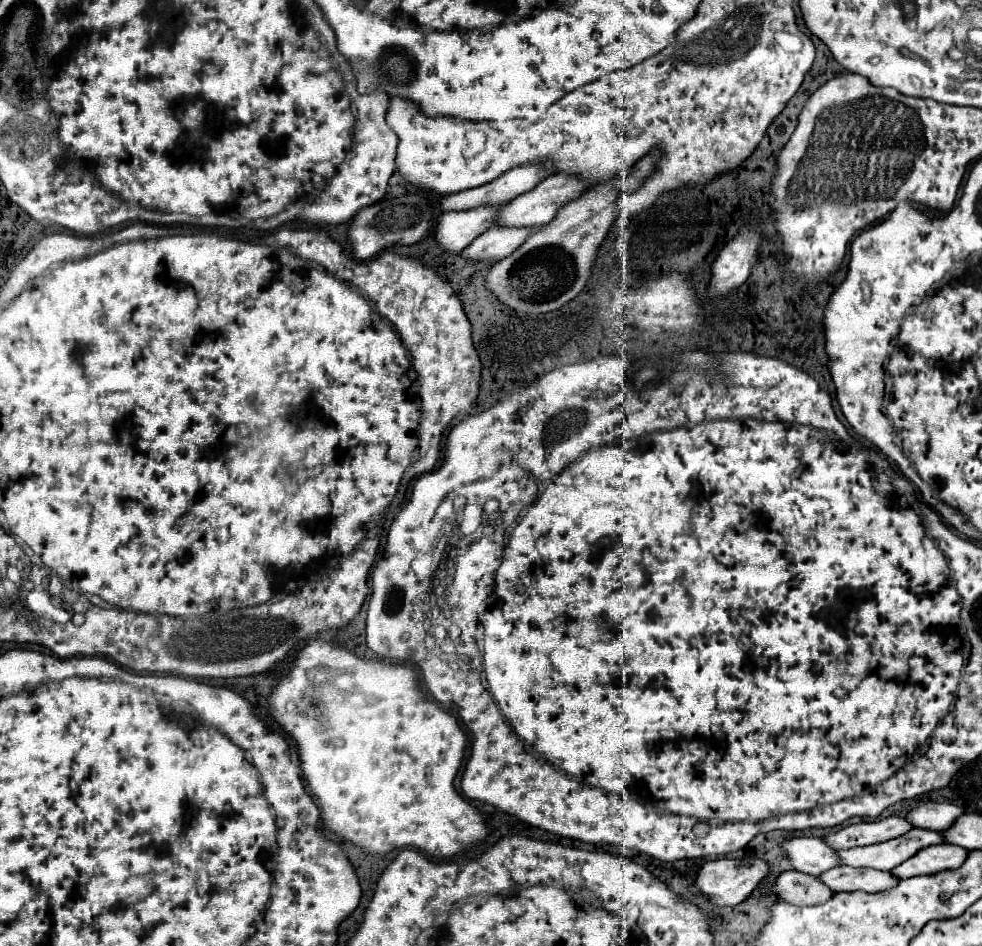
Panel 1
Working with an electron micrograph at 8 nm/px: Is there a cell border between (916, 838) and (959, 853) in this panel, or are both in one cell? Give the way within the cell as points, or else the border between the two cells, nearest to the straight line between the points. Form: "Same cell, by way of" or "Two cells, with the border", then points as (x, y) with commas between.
Two cells, with the border (893, 872), (895, 867), (904, 863), (919, 851), (925, 850), (925, 847), (945, 844), (946, 842)

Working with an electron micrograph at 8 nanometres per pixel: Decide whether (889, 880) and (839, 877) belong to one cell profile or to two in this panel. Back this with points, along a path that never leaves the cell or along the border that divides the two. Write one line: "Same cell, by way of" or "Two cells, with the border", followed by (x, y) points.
Same cell, by way of (863, 882)

